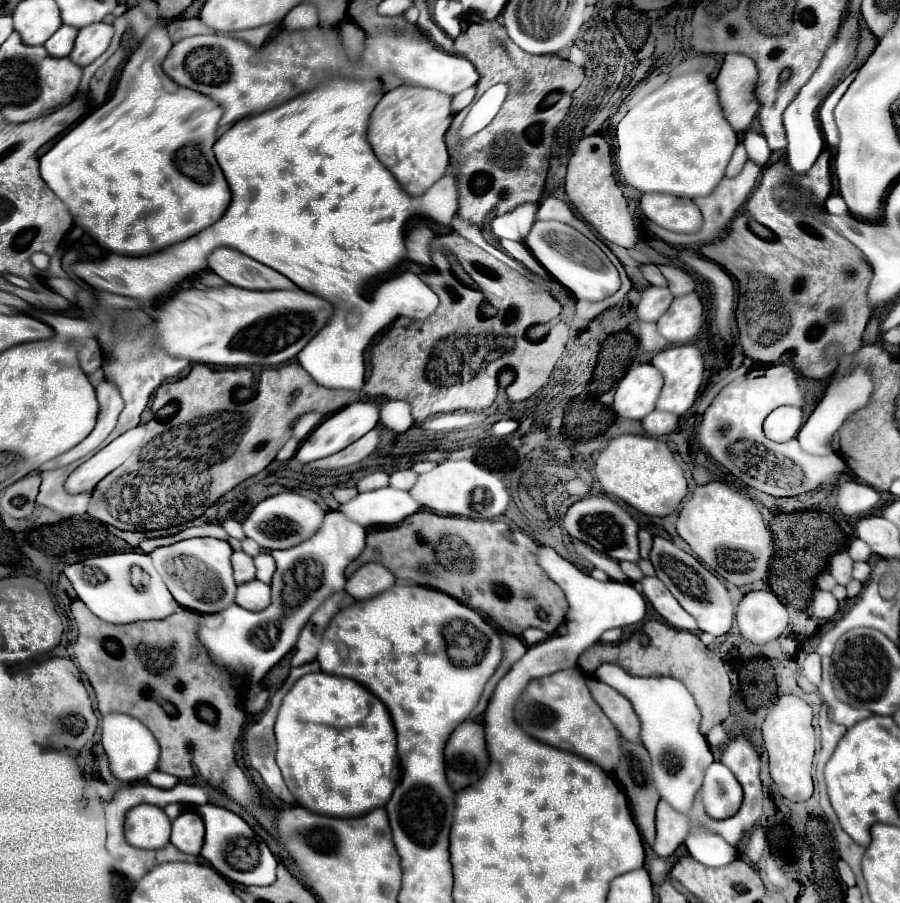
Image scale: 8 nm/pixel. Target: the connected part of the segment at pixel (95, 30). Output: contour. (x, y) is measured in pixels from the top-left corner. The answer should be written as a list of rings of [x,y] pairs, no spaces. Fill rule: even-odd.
[[[106,22],[80,28],[74,48],[70,52],[70,60],[82,68],[92,64],[108,48],[112,36],[114,36],[114,28]]]

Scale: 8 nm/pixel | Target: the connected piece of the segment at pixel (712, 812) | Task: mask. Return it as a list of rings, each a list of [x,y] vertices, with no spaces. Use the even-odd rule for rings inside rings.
[[[712,762],[702,782],[702,804],[710,818],[722,820],[738,812],[742,804],[742,786],[734,774],[720,762]]]

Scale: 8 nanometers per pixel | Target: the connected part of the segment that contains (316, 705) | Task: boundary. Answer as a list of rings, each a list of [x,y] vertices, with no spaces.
[[[326,672],[302,676],[284,696],[274,730],[278,740],[276,762],[286,778],[286,786],[306,810],[334,818],[354,818],[386,806],[390,800],[396,786],[390,778],[396,762],[396,730],[386,706],[362,684]]]

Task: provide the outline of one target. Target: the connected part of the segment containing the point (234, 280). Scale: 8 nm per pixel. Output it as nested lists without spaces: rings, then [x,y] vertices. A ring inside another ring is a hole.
[[[216,248],[208,256],[208,268],[228,284],[248,288],[248,290],[294,290],[296,288],[296,284],[288,280],[284,274],[232,248]]]

